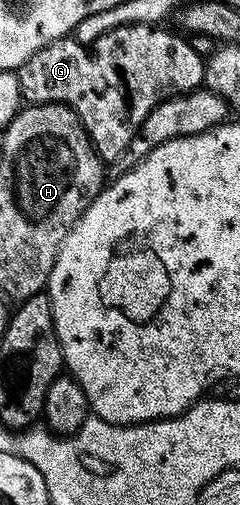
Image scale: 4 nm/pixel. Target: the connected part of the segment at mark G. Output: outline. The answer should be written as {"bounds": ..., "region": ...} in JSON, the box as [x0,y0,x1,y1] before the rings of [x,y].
{"bounds":[16,24,206,162],"region":[[[125,24],[116,30],[108,30],[108,34],[96,38],[96,42],[92,42],[91,44],[81,44],[79,40],[73,38],[63,38],[61,40],[54,40],[50,44],[45,44],[40,50],[36,50],[36,54],[32,54],[28,57],[28,59],[16,70],[23,101],[25,101],[27,105],[67,104],[67,106],[80,118],[80,122],[84,126],[84,130],[88,134],[92,146],[97,150],[103,161],[112,162],[116,158],[120,158],[120,154],[124,154],[128,142],[132,142],[132,138],[140,130],[140,122],[144,122],[144,118],[148,118],[148,114],[152,114],[152,110],[160,102],[164,102],[173,96],[179,96],[185,92],[191,92],[192,90],[201,88],[204,84],[206,61],[203,56],[196,54],[196,50],[192,50],[189,39],[187,39],[185,35],[179,34],[177,31],[175,31],[176,33],[169,32],[168,29],[162,27],[166,26],[155,26],[152,24]]]}

